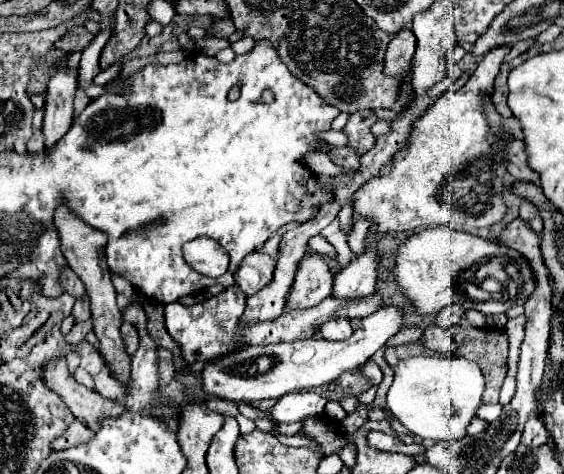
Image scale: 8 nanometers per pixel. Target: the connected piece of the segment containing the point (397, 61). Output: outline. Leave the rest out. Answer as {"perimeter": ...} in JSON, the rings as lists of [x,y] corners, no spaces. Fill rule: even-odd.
{"perimeter":[[[404,27],[404,31],[398,31],[396,35],[392,35],[392,41],[388,43],[388,51],[386,51],[384,71],[388,75],[408,77],[410,75],[408,65],[412,63],[414,49],[416,49],[416,37],[408,27]]]}

